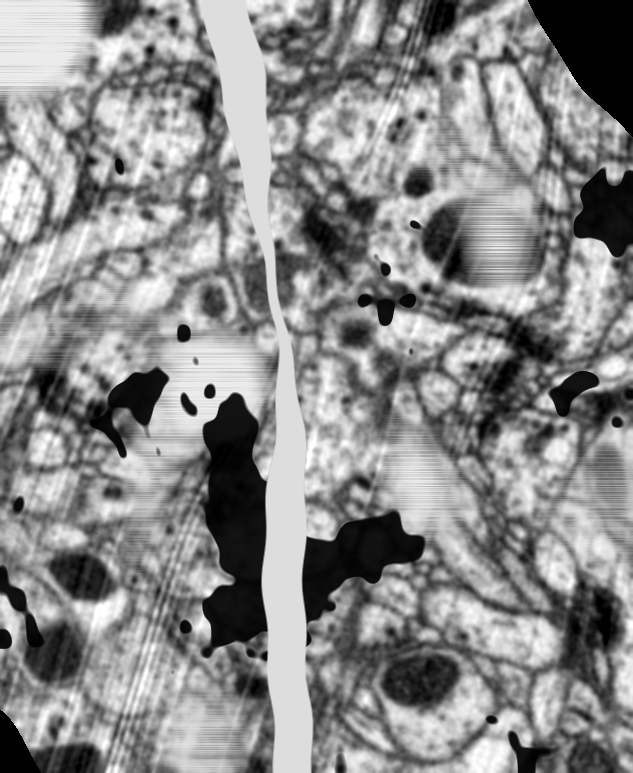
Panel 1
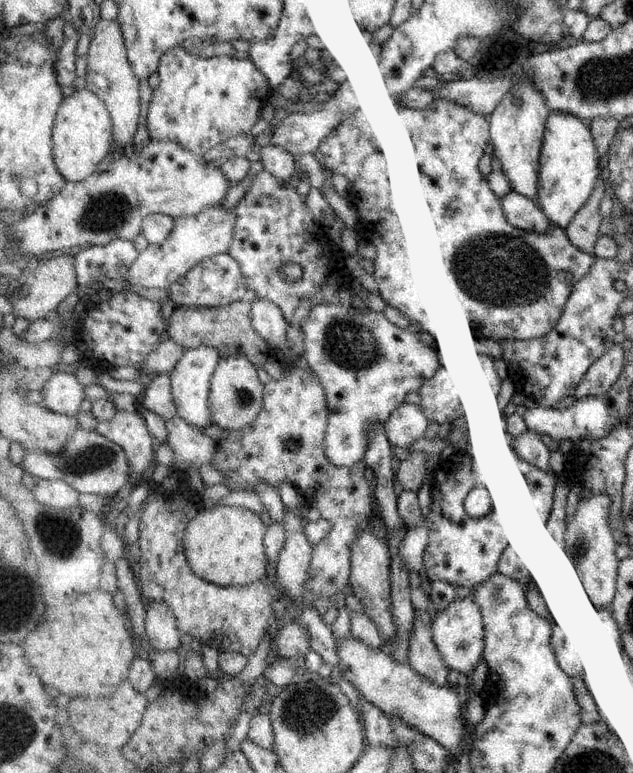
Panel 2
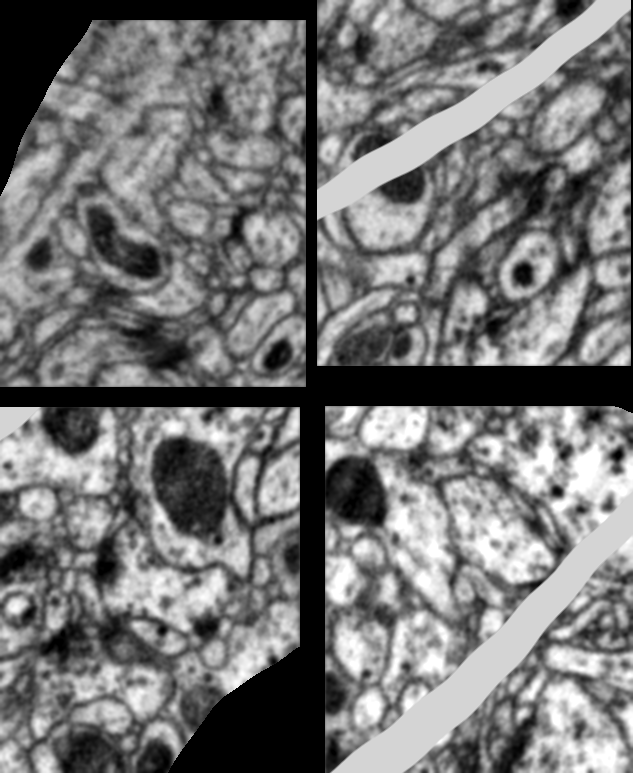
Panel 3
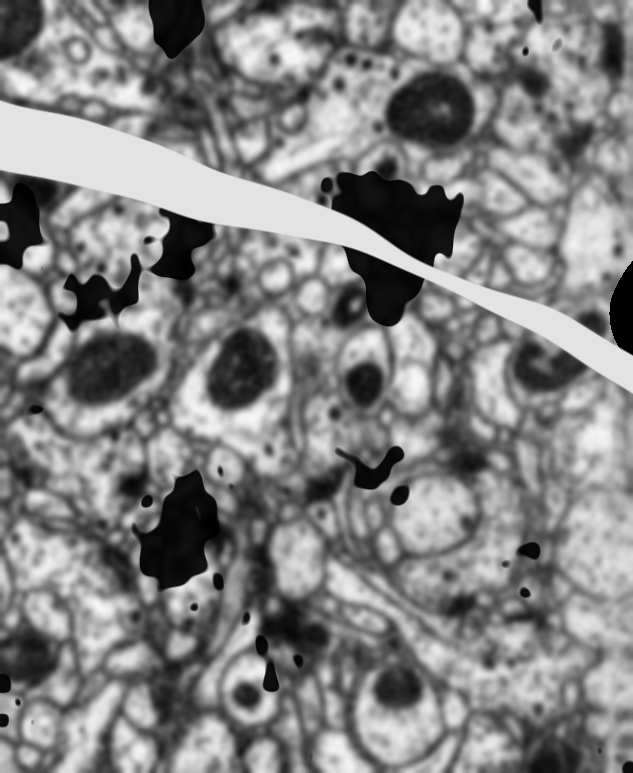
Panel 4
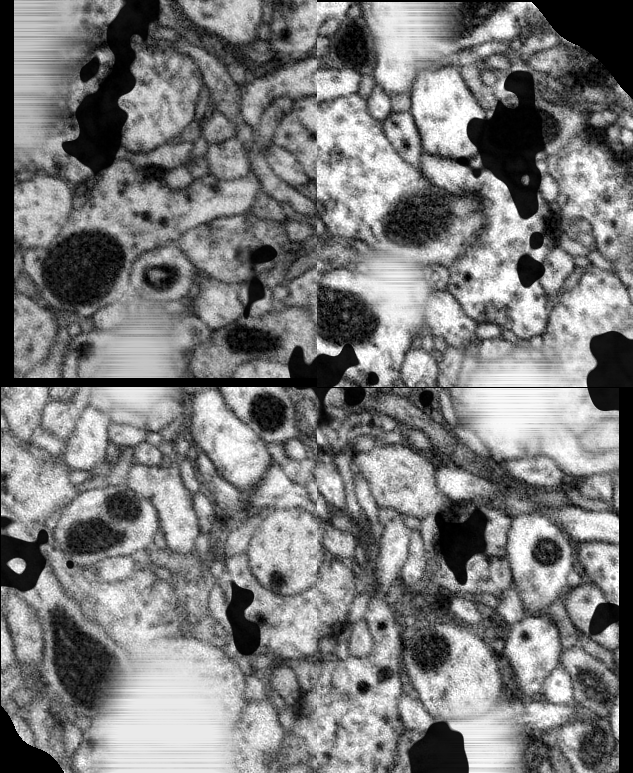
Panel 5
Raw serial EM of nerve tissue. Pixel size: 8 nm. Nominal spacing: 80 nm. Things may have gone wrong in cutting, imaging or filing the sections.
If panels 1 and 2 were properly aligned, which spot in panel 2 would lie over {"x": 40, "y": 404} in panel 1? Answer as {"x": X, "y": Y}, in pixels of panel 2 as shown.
{"x": 57, "y": 355}

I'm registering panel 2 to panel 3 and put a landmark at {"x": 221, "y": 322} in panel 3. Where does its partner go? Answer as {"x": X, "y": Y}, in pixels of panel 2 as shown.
{"x": 170, "y": 425}

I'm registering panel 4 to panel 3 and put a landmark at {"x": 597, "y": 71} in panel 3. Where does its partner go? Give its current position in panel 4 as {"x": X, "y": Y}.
{"x": 295, "y": 527}

